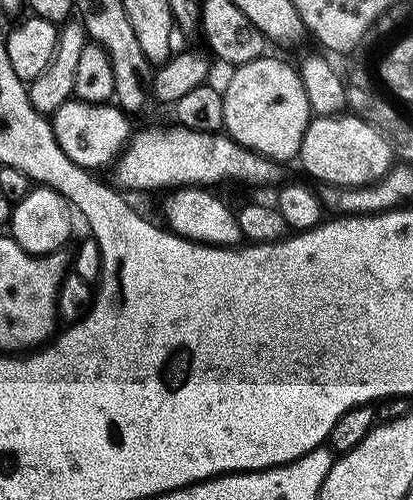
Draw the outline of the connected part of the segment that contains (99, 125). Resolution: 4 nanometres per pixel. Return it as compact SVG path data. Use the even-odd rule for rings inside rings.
M78 100L68 101L53 115L57 144L73 164L92 172L114 167L123 157L133 137L132 119L114 104L94 106Z

